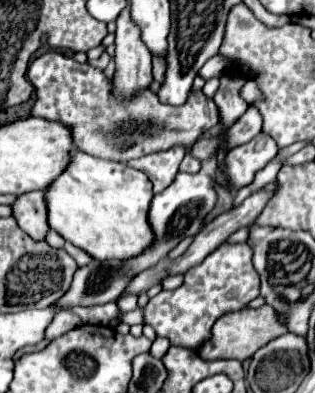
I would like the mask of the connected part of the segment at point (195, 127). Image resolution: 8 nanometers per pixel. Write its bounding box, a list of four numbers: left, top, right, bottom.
[28,50,220,162]

